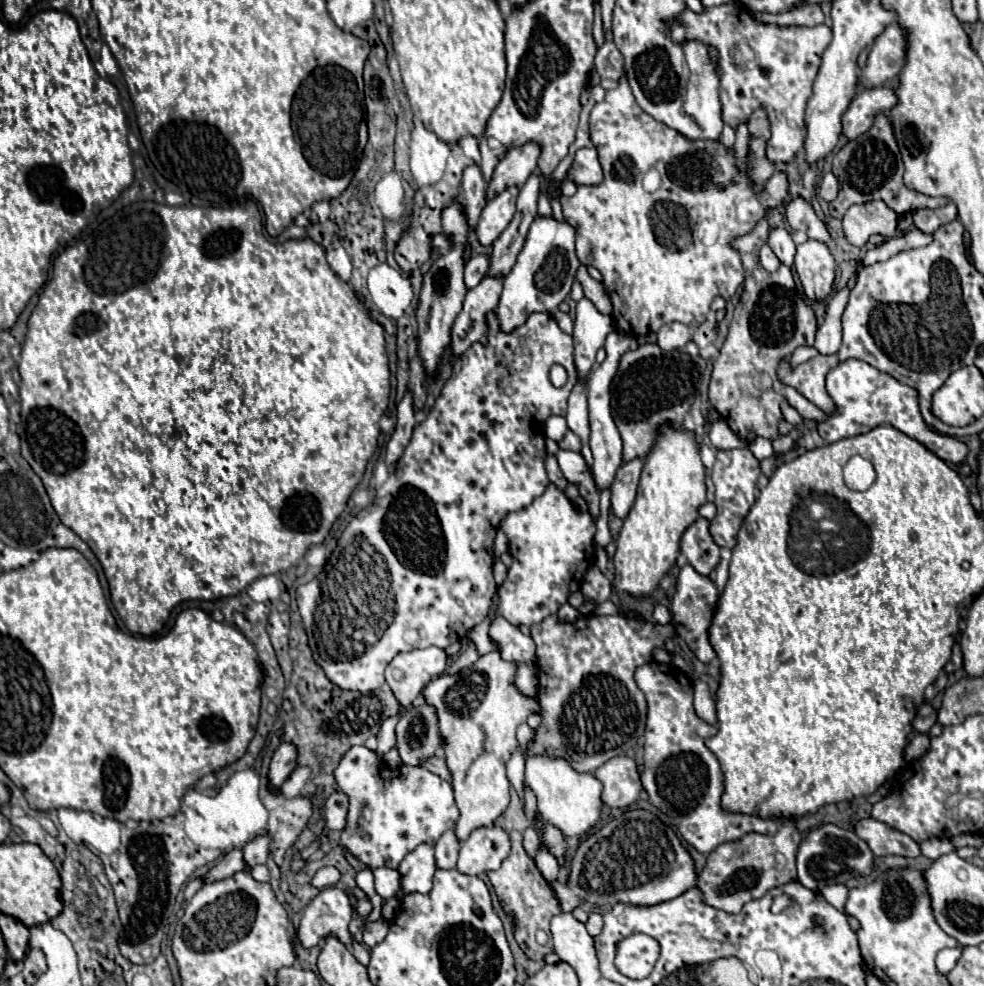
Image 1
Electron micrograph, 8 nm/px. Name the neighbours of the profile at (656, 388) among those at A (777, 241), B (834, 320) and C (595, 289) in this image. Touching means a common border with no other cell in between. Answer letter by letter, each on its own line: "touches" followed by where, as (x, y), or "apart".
A: apart
B: apart
C: apart

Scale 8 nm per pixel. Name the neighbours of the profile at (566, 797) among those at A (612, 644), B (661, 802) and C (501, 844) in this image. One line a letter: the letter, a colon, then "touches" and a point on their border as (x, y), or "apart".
A: touches (560, 757)
B: apart
C: apart

